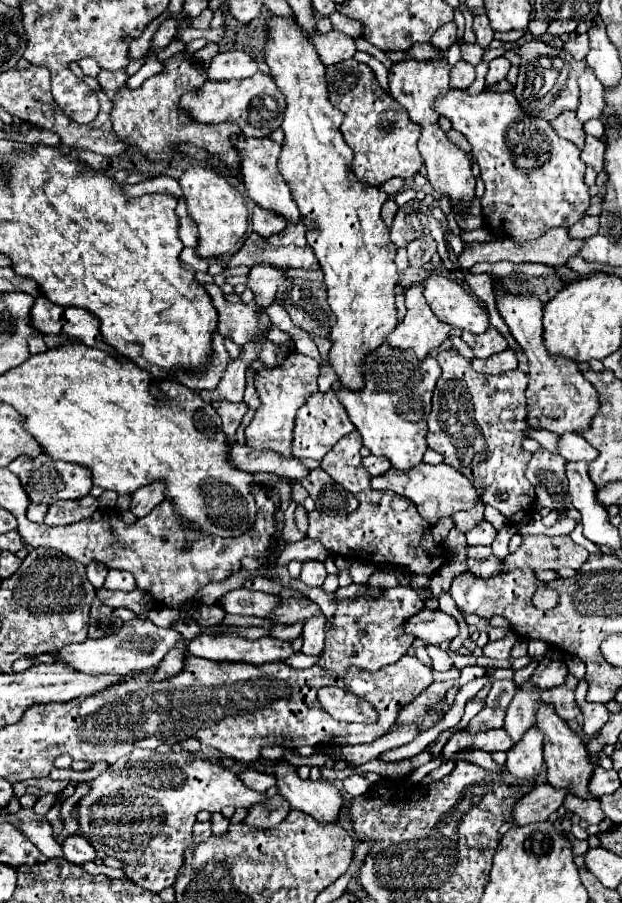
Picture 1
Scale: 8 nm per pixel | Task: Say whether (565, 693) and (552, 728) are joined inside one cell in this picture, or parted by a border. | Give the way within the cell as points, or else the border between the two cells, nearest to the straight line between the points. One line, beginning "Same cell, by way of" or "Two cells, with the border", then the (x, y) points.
Two cells, with the border (540, 701), (553, 707), (557, 715), (567, 722)

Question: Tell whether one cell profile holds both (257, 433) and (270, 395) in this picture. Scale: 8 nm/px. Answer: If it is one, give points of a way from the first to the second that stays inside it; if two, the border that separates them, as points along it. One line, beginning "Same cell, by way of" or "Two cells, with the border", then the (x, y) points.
Same cell, by way of (272, 414)

